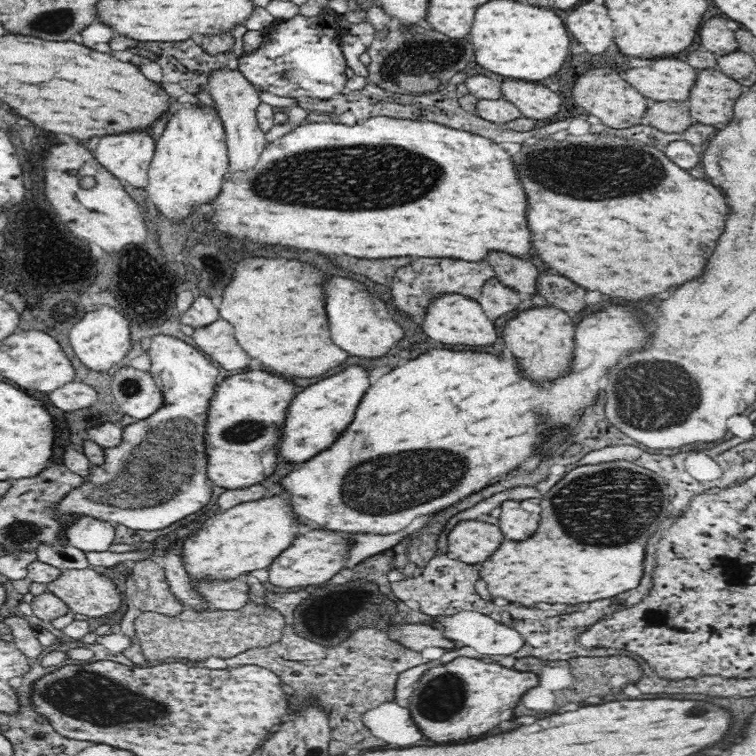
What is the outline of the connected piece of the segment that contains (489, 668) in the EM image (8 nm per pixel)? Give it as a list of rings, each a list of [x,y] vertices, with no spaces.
[[[458,656],[446,664],[439,662],[417,680],[410,696],[408,708],[410,713],[414,714],[414,722],[418,722],[418,727],[426,734],[426,738],[430,738],[432,742],[438,742],[438,744],[458,742],[458,740],[468,740],[468,738],[476,738],[480,734],[486,734],[490,728],[498,726],[500,722],[510,720],[522,694],[526,694],[527,690],[538,685],[539,678],[536,673],[518,671],[515,666],[505,668],[495,659],[487,661]]]

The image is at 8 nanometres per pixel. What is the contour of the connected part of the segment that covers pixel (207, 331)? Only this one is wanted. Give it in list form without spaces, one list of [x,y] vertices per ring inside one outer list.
[[[224,319],[194,329],[191,341],[210,360],[218,362],[226,370],[243,372],[250,364],[250,356],[238,346],[234,328]]]

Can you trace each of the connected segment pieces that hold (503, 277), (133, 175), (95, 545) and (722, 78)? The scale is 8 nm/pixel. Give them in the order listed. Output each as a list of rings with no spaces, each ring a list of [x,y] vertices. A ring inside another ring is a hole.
[[[492,250],[486,260],[494,268],[496,279],[512,288],[522,298],[537,292],[537,278],[540,272],[530,259],[516,258],[512,254]]]
[[[146,130],[110,134],[98,140],[96,159],[115,178],[136,188],[147,187],[148,170],[154,156],[154,136]]]
[[[82,515],[64,528],[63,538],[68,544],[85,552],[104,552],[114,543],[115,529],[108,522]]]
[[[718,68],[697,70],[695,83],[686,100],[692,120],[696,123],[712,126],[716,126],[720,122],[728,124],[733,117],[734,105],[744,91],[744,86],[724,74]]]

